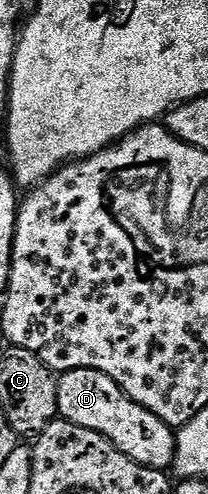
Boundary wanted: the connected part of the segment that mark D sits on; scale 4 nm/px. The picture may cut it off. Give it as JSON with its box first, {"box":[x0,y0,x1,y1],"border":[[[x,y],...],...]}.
{"box":[57,370,177,471],"border":[[[69,370],[58,375],[59,387],[57,388],[57,404],[59,405],[58,417],[65,422],[72,422],[81,428],[89,428],[103,438],[108,438],[113,445],[129,460],[154,470],[166,471],[175,461],[175,447],[177,445],[176,431],[165,420],[161,420],[153,412],[149,412],[141,404],[137,404],[125,393],[121,387],[109,376],[96,370]]]}

